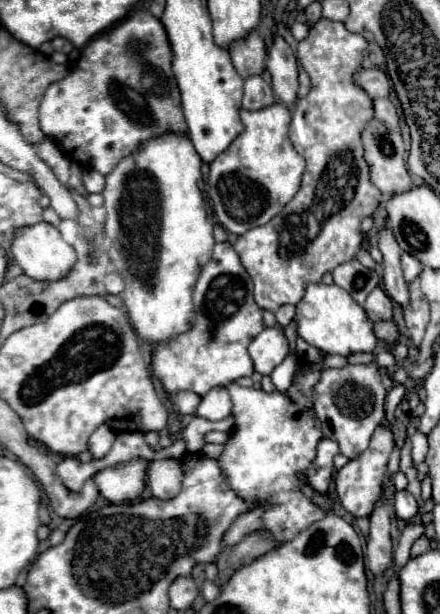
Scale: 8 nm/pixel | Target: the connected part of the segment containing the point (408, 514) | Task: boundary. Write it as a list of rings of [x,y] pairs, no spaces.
[[[396,491],[396,495],[394,495],[394,513],[396,513],[398,519],[412,521],[418,513],[416,499],[408,491]]]

